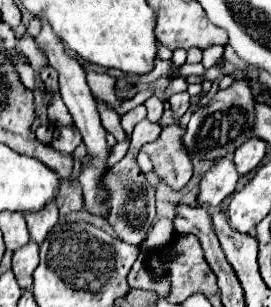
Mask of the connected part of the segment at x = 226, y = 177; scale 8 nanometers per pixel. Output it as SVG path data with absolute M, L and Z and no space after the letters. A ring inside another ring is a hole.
M225 158L223 162L215 164L201 178L199 204L219 206L225 198L229 198L235 192L237 180L239 180L239 174L237 174L235 162L231 158Z

